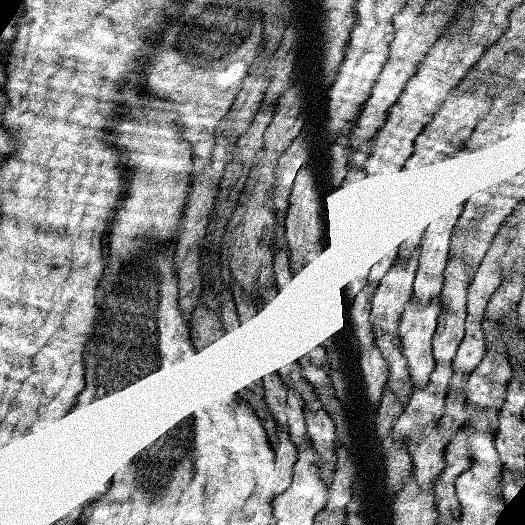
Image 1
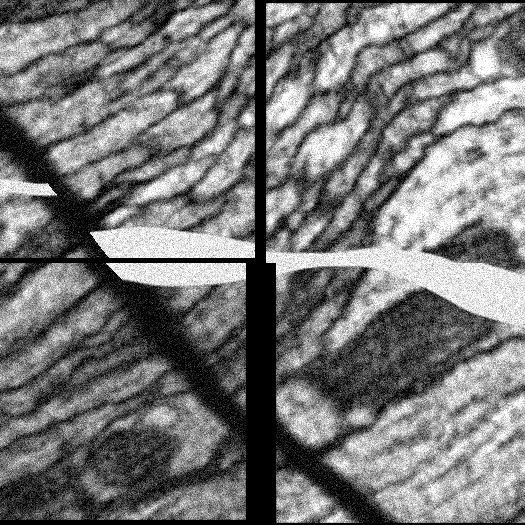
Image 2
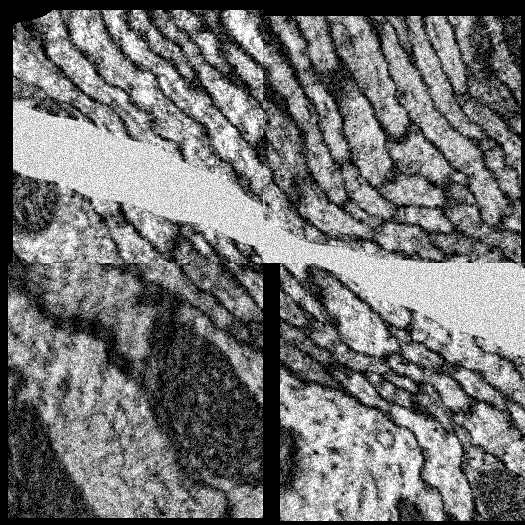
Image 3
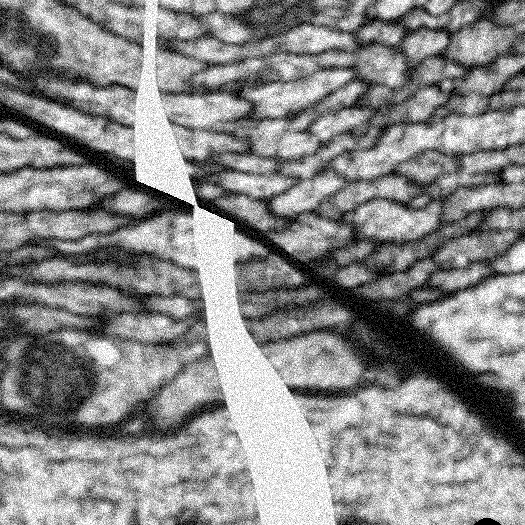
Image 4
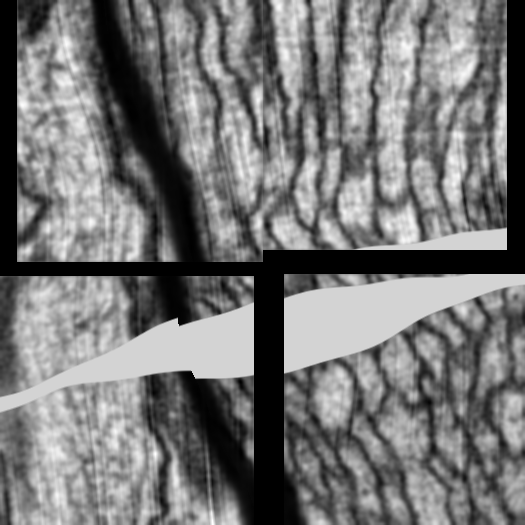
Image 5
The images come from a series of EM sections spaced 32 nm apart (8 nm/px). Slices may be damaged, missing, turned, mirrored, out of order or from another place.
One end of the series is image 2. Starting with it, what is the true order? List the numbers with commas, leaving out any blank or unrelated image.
2, 4, 1, 5, 3

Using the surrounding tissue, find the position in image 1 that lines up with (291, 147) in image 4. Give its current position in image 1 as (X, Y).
(382, 304)

